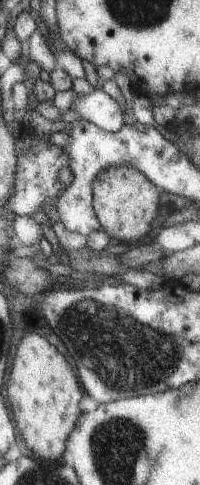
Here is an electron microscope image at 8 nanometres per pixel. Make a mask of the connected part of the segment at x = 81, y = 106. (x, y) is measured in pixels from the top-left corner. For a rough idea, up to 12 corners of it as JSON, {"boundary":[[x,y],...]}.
{"boundary":[[102,89],[69,108],[106,131],[124,124],[123,107]]}

